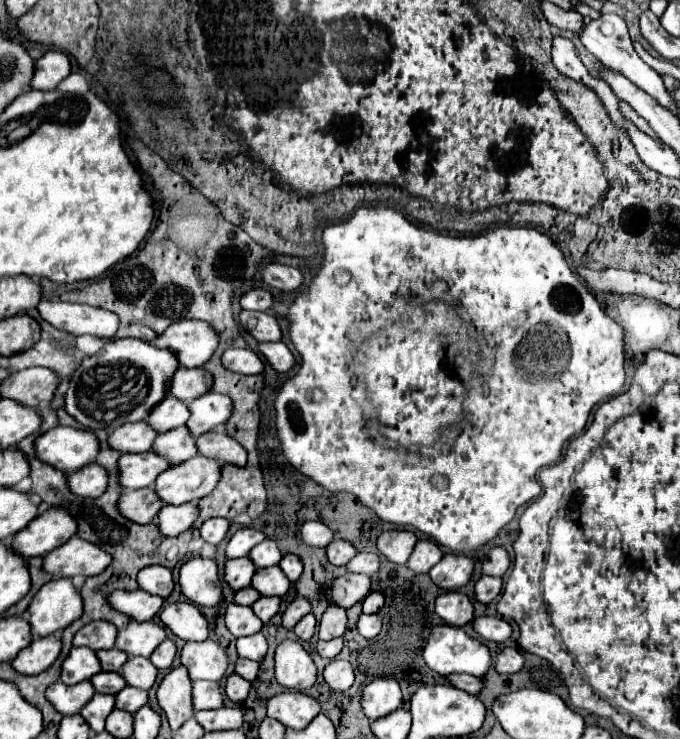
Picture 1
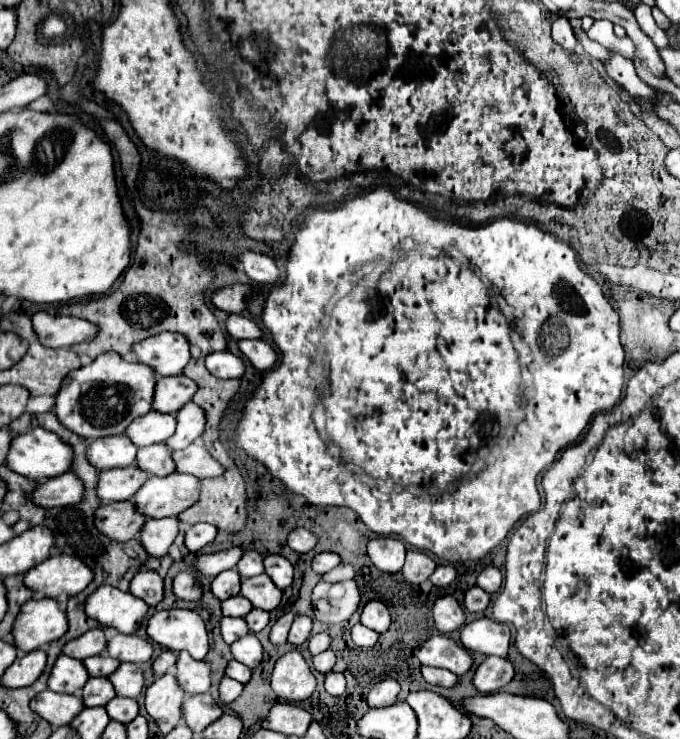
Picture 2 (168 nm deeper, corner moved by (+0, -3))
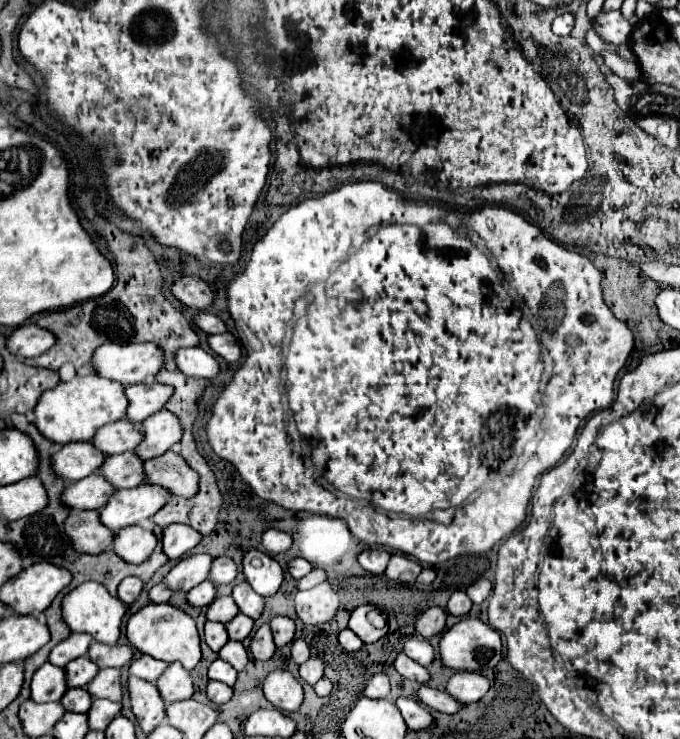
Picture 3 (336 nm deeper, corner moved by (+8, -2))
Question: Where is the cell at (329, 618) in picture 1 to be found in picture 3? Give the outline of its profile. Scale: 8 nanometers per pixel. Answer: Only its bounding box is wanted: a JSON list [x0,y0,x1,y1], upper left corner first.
[292,639,310,665]

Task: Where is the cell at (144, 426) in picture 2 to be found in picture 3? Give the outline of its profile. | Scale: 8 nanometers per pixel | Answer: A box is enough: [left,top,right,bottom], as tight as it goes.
[92,419,140,455]

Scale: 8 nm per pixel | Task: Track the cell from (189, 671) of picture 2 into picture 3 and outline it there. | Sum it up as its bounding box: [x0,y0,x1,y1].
[156,663,194,705]

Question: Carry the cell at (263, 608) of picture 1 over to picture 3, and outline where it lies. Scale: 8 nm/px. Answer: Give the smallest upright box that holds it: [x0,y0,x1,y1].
[226,613,254,641]

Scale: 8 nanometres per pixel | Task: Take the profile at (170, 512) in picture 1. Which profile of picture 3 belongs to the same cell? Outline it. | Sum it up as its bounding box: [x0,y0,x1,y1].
[112,525,156,563]

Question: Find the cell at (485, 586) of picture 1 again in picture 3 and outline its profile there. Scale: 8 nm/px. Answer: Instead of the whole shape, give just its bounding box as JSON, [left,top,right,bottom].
[446,591,472,617]

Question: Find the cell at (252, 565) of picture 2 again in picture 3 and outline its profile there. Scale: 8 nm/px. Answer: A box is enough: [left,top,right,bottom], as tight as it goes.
[208,557,236,585]

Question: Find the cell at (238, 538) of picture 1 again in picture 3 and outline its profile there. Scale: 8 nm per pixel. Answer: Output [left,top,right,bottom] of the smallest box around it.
[164,555,212,593]

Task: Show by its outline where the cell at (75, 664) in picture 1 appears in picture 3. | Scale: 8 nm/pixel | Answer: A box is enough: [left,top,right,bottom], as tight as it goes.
[30,663,68,703]

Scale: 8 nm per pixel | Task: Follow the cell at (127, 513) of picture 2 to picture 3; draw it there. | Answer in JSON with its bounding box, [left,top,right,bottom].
[64,511,114,555]

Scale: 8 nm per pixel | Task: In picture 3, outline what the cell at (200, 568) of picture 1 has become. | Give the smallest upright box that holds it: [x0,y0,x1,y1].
[148,583,172,603]

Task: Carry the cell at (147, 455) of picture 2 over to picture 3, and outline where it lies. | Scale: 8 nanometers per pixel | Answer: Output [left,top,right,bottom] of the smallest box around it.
[100,451,142,489]

